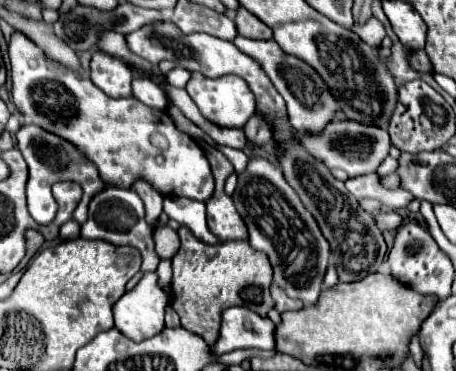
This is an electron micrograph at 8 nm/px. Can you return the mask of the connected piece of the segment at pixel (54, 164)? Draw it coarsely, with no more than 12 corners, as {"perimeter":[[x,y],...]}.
{"perimeter":[[40,126],[16,132],[28,168],[30,216],[50,224],[58,210],[52,184],[78,182],[74,220],[108,186],[96,166]]}

